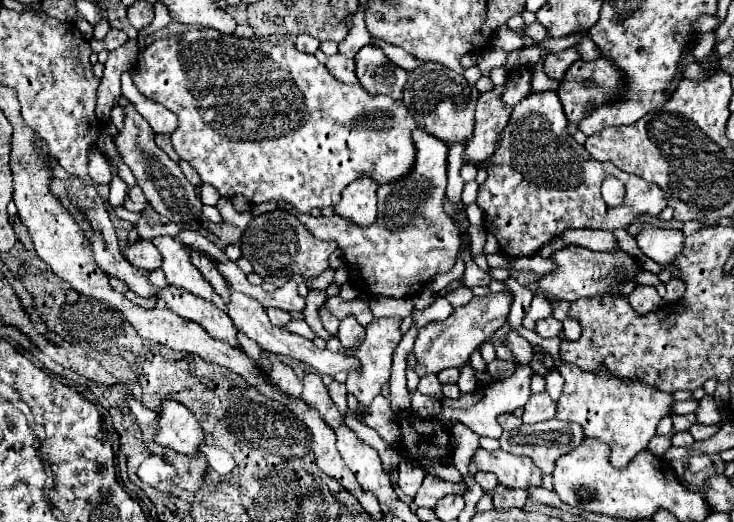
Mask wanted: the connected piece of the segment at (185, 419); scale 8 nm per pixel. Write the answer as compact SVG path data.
M165 399L157 417L157 433L153 441L183 455L195 455L203 443L203 431L185 405Z

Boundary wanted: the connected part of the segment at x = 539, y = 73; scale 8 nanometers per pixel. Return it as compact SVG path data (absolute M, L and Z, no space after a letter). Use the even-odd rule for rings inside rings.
M544 53L541 59L537 62L537 65L533 65L531 67L531 91L545 91L545 89L549 89L549 91L557 91L557 87L559 87L559 83L557 81L553 81L553 79L549 79L545 73L543 73L543 61L545 59Z

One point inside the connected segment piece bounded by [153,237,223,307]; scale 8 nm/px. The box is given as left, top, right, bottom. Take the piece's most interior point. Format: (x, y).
(180, 272)

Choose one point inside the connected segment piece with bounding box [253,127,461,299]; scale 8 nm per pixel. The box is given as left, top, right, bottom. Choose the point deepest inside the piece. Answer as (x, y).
(413, 240)

